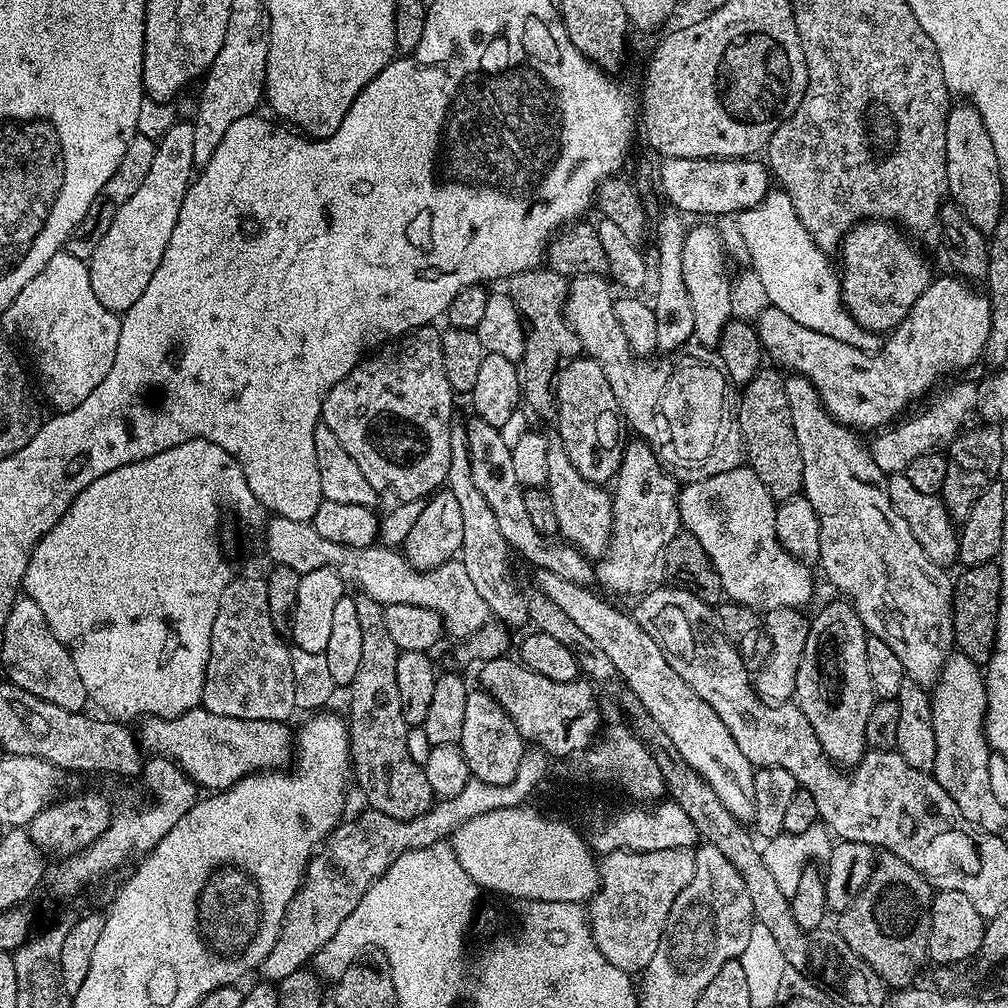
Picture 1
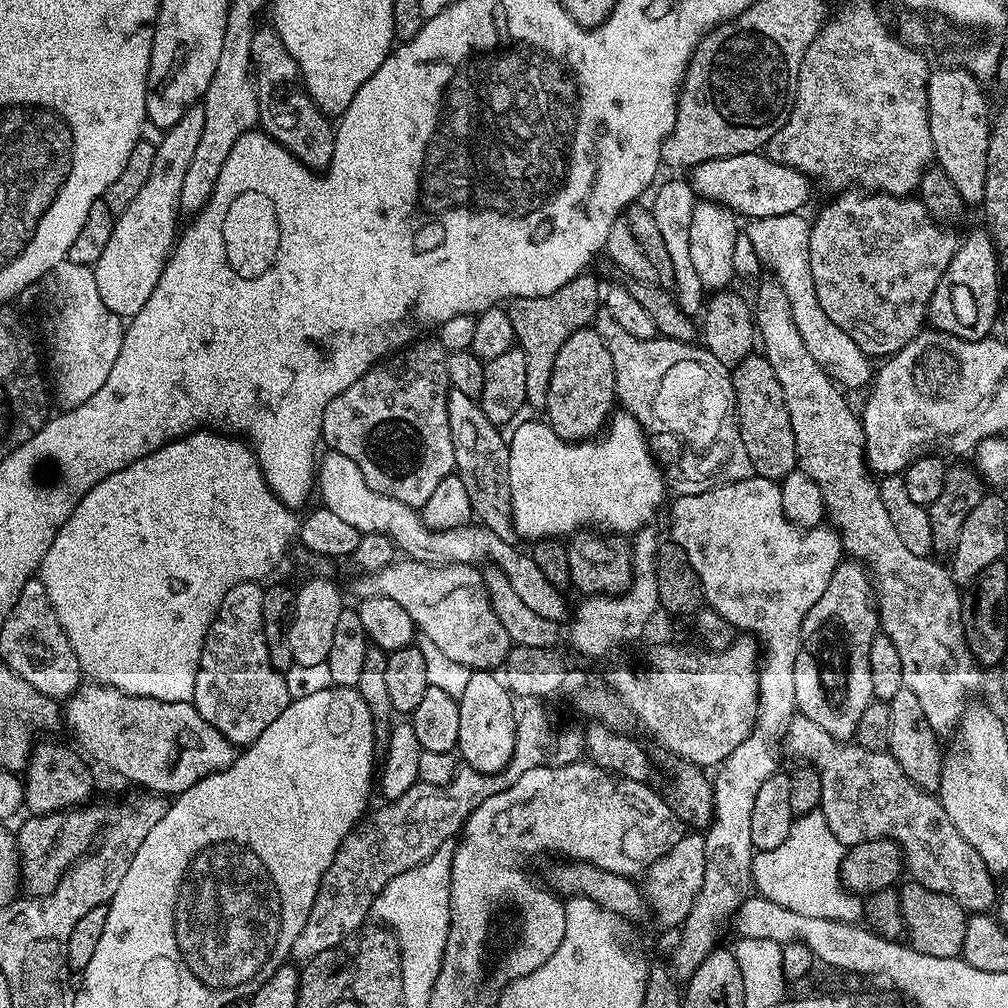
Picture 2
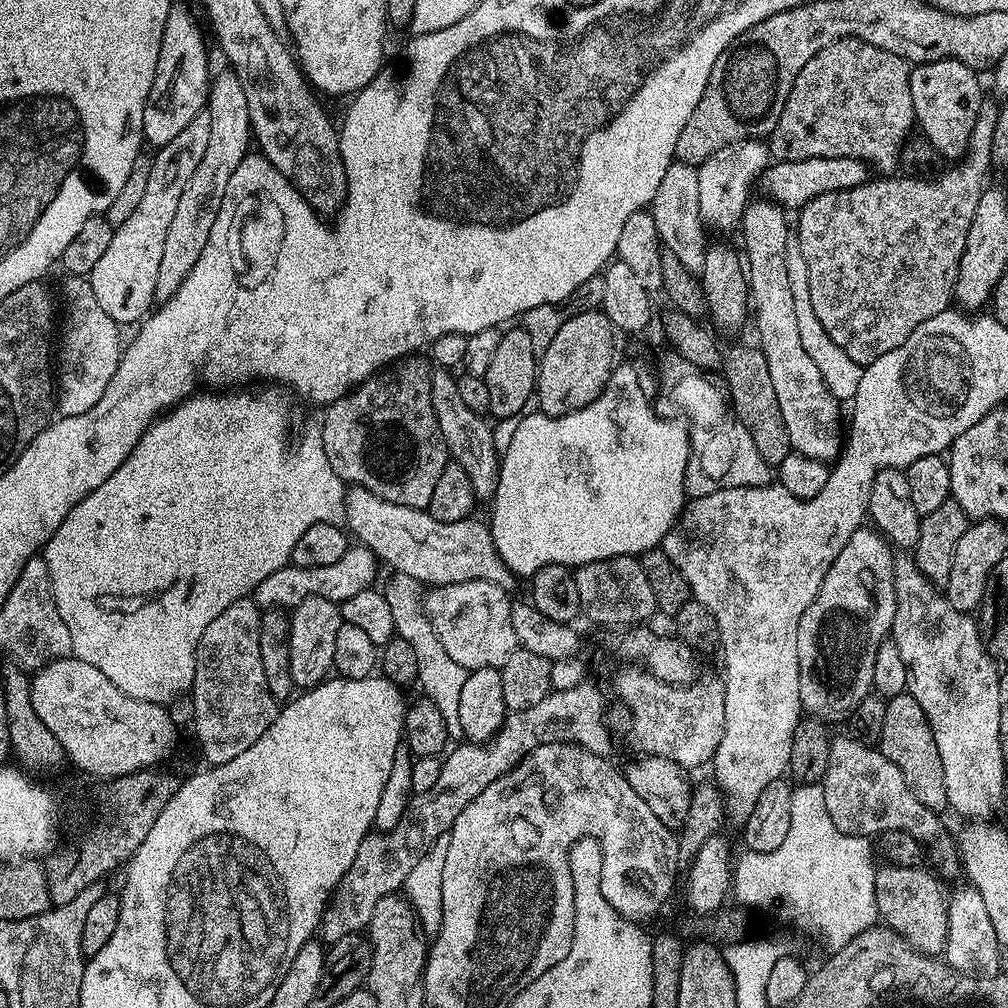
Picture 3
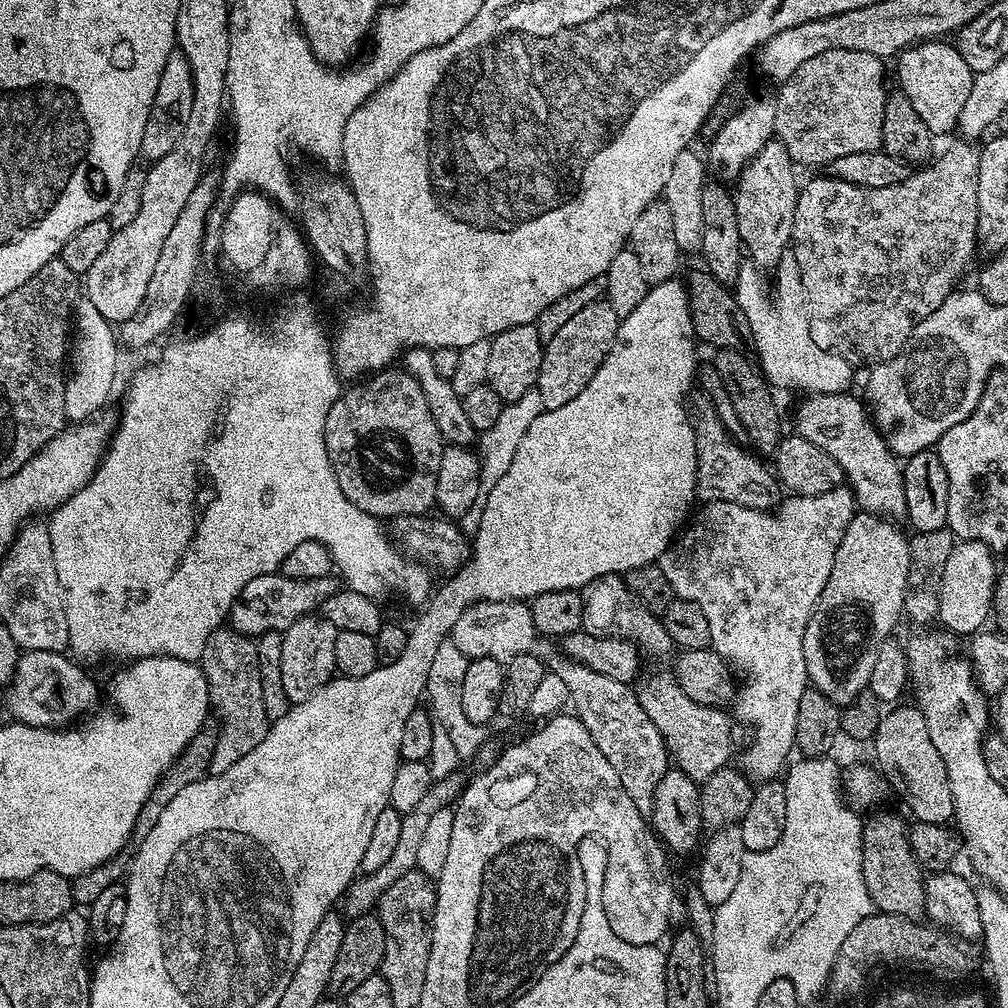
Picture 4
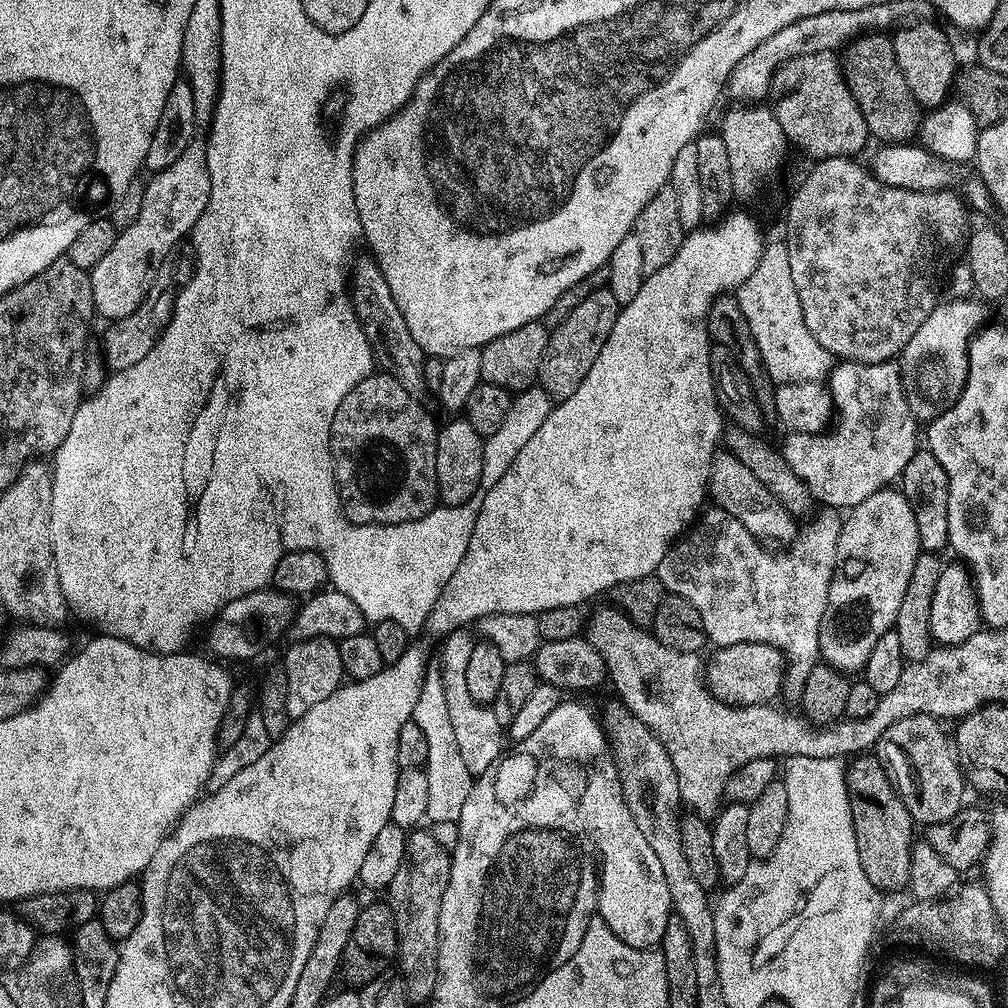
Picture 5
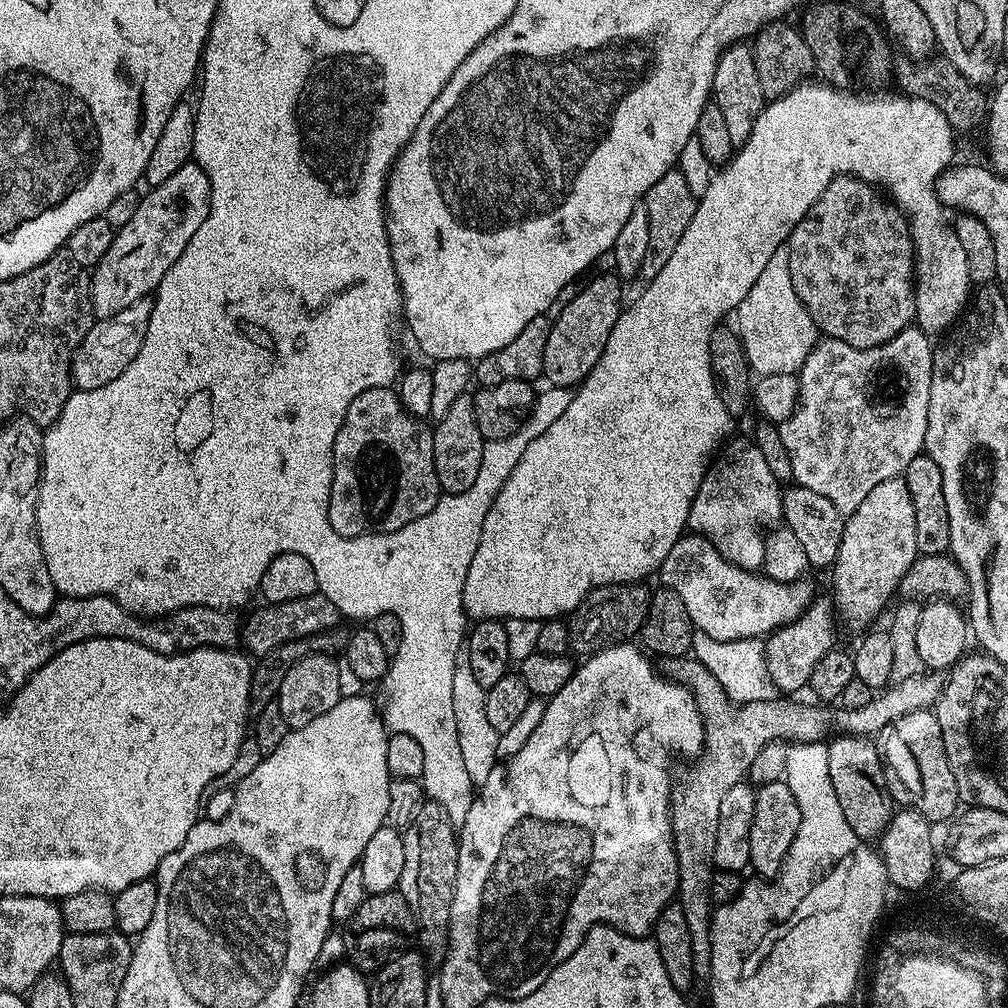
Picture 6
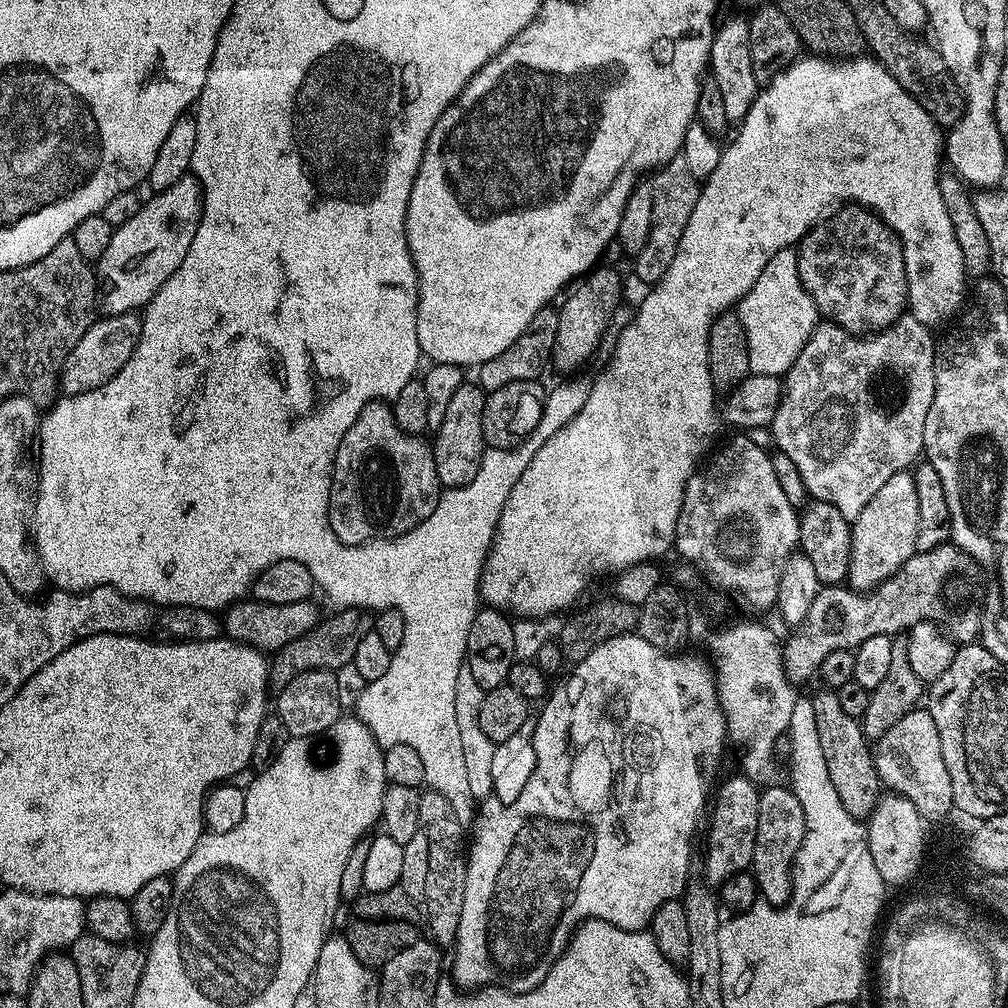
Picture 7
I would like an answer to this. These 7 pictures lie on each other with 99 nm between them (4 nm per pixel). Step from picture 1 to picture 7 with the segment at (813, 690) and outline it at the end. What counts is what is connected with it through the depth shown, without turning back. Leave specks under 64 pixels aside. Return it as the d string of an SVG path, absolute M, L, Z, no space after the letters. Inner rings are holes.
M911 471L893 474L878 494L866 502L862 514L851 525L852 558L847 583L857 590L877 588L917 553L918 489L914 487Z

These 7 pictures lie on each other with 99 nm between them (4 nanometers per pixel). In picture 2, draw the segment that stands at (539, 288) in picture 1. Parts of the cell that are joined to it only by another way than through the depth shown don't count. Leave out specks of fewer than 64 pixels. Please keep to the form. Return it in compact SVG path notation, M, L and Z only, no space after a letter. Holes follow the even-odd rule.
M588 275L575 276L566 282L566 286L562 286L562 290L554 290L554 294L538 298L515 298L507 305L506 311L516 335L515 343L522 354L526 354L526 398L529 409L543 410L546 406L554 358L558 358L558 350L562 350L566 338L595 321L602 304L602 292L599 282Z

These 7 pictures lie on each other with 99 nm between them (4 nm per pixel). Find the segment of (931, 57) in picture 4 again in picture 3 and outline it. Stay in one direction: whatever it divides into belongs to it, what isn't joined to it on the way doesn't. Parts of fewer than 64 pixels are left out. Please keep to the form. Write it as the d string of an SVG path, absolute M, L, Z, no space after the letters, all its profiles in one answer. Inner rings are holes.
M939 60L938 62L926 62L917 64L912 68L910 74L910 98L914 98L914 114L916 115L916 124L922 131L923 139L938 150L938 154L945 161L955 162L964 155L970 142L970 134L974 134L974 122L978 122L978 110L981 104L985 103L986 96L980 89L980 80L975 71L967 68L962 62L957 60Z

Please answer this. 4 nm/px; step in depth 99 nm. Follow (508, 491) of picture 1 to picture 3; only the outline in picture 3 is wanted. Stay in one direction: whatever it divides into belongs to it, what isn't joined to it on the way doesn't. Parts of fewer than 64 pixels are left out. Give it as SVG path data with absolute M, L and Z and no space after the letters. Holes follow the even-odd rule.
M436 368L430 382L430 400L434 402L434 418L438 418L438 430L442 430L442 438L448 447L449 457L466 474L470 474L470 486L474 486L477 501L488 502L498 490L500 477L501 452L496 449L493 425L484 421L481 413L470 410L462 399L462 394L456 385L457 377L449 369Z

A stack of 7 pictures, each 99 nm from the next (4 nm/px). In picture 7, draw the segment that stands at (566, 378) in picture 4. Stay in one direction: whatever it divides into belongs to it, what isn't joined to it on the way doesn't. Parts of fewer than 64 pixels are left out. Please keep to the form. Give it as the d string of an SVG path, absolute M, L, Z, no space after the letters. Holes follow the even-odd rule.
M612 266L593 267L571 289L573 292L569 291L563 297L564 305L559 305L558 338L554 342L551 363L557 364L564 372L570 372L566 374L580 370L575 368L582 367L595 354L596 347L599 346L600 339L603 338L604 331L607 330L608 323L616 312L616 307L622 304L622 276L616 272L617 269Z

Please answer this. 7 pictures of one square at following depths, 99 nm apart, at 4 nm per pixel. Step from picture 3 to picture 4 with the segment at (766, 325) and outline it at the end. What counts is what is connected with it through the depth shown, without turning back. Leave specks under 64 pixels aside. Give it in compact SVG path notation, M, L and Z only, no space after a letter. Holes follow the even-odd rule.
M778 139L767 140L762 150L754 154L747 166L740 171L734 181L734 199L736 201L736 217L738 218L738 234L740 243L746 249L746 256L753 260L760 268L775 269L780 259L786 254L786 249L792 243L792 223L794 222L794 206L798 202L798 180L791 158L786 154L786 148Z

